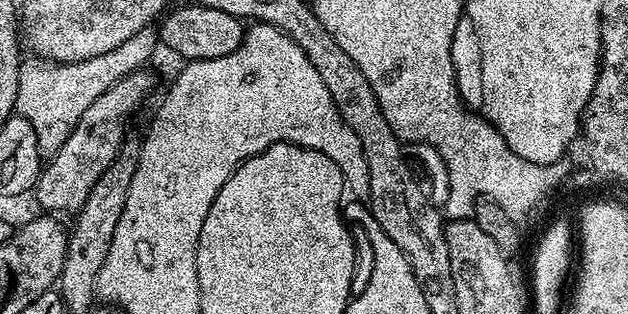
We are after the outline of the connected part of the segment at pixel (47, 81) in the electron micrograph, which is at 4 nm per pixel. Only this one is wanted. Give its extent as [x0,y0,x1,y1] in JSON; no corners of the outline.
[16,26,159,157]

